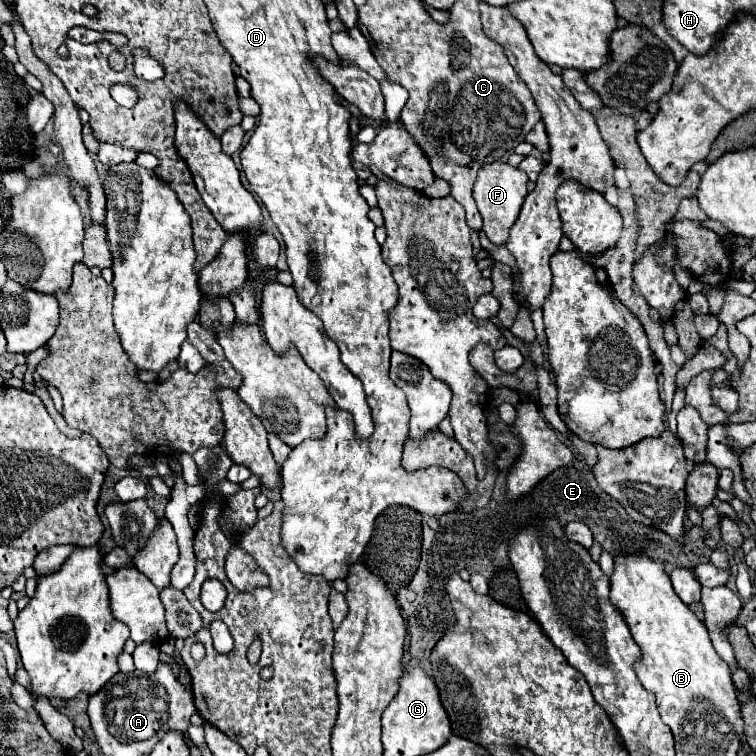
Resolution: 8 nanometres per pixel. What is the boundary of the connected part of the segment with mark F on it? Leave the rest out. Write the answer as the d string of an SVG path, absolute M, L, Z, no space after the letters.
M493 161L493 163L487 163L485 167L479 169L477 181L473 185L473 199L477 203L481 217L483 217L483 231L491 243L503 245L507 241L509 229L519 217L525 195L527 195L525 171L511 167L509 163L503 163L503 161Z

